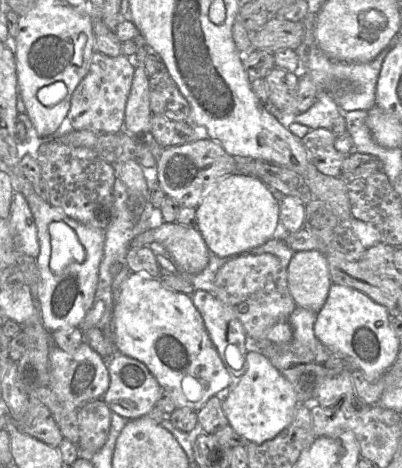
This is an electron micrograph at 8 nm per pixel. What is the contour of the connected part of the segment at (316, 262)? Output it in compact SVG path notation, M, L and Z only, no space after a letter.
M321 252L294 253L288 265L288 284L297 306L320 312L332 283L326 257Z

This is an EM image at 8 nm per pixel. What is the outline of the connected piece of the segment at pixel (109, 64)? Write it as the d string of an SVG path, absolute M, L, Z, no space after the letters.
M95 52L89 71L72 94L66 125L70 130L91 130L97 134L116 134L124 131L125 111L130 95L135 67L133 58L110 57Z

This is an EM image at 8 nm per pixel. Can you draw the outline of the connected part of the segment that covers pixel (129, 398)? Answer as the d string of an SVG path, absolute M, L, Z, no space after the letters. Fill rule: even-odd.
M119 352L106 361L110 385L102 398L104 402L112 412L128 420L146 416L155 407L164 391L157 379L143 362Z

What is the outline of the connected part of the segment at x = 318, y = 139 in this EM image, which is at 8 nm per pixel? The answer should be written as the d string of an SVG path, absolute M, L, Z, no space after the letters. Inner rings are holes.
M311 129L302 139L302 144L310 154L311 162L317 169L333 177L340 177L342 165L347 157L335 148L336 135L330 129Z

